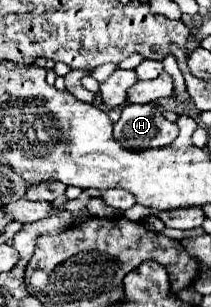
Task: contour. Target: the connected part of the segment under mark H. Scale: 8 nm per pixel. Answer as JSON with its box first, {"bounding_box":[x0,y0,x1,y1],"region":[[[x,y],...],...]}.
{"bounding_box":[113,105,177,149],"region":[[[125,105],[121,119],[113,125],[113,137],[125,149],[151,149],[171,145],[177,125],[167,121],[153,105]]]}

